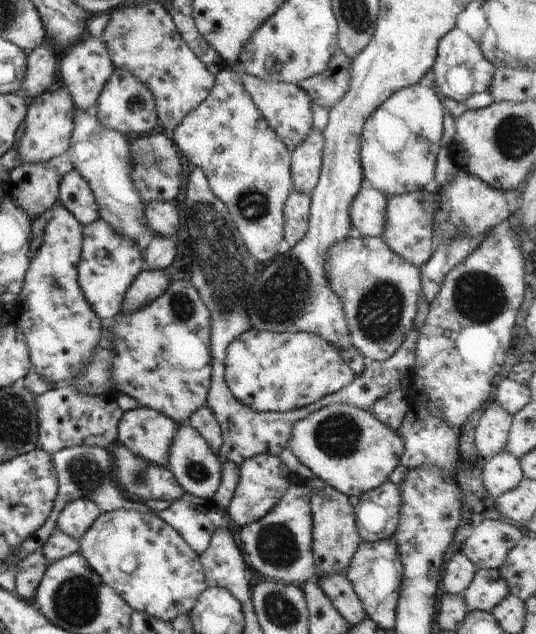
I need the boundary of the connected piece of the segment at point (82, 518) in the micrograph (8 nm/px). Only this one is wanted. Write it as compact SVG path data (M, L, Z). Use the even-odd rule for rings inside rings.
M86 498L69 502L57 517L56 529L71 536L78 542L92 523L100 516L101 510Z

